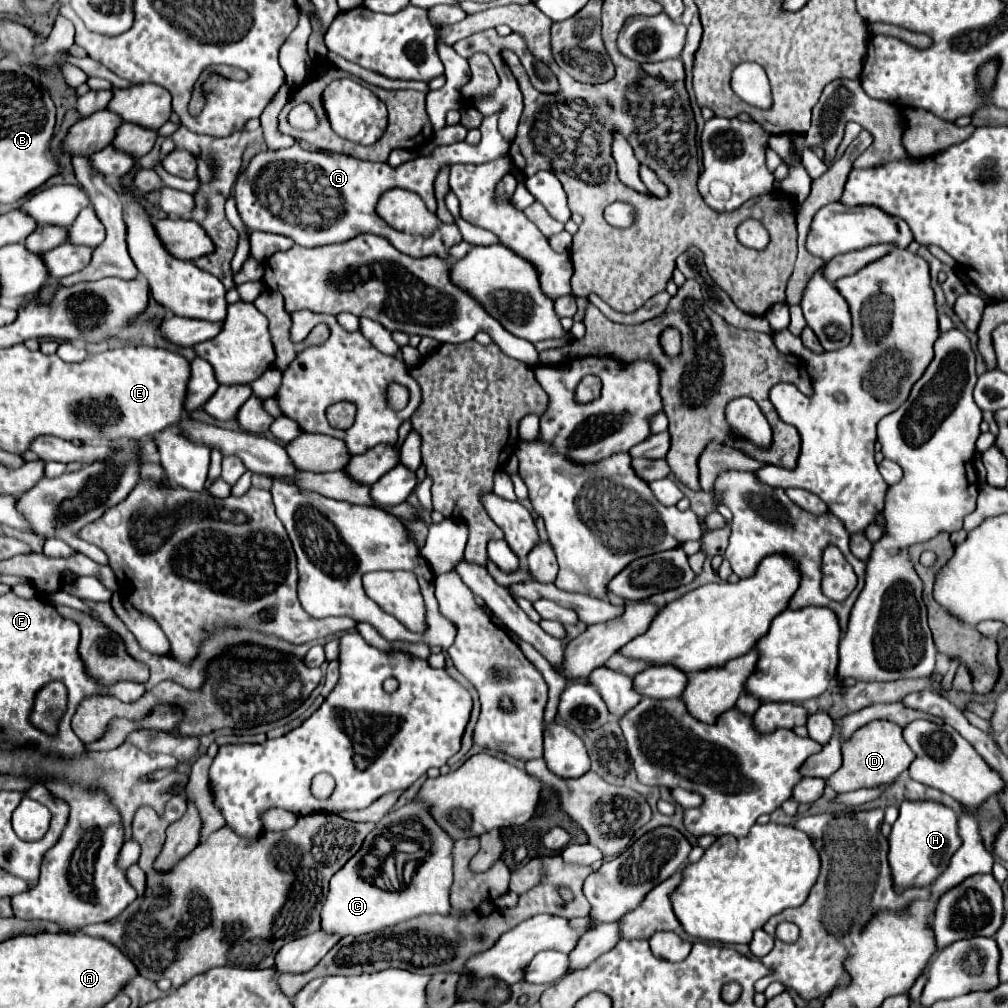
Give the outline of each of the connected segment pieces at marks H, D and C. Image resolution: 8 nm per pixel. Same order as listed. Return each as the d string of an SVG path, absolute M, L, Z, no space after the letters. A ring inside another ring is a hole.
M903 801L899 807L899 819L893 823L893 831L889 835L889 865L895 887L899 891L911 885L929 887L929 883L947 867L959 845L957 813L951 807L937 801Z
M871 721L865 727L857 729L851 739L843 741L843 765L841 769L827 779L827 783L837 793L847 793L863 787L877 787L877 785L891 785L903 771L909 769L911 761L915 759L913 751L903 739L903 727L893 721Z
M415 799L409 805L387 813L375 827L375 831L365 839L361 851L355 855L355 859L351 859L351 863L347 863L341 871L337 871L331 877L331 885L329 885L329 895L323 907L323 921L321 927L327 933L339 933L341 937L345 935L363 935L367 931L381 931L383 927L389 927L391 923L399 923L403 919L411 919L415 915L425 915L425 913L441 913L447 915L447 911L451 911L449 905L449 887L453 881L453 839L441 829L441 825L433 819L431 815L431 805ZM419 809L419 815L415 815L415 811ZM411 815L415 815L423 827L429 831L431 837L431 851L427 855L427 861L423 861L417 871L413 873L413 879L407 887L403 887L401 891L383 891L375 885L371 885L367 879L363 879L359 875L359 863L361 859L369 853L369 849L375 843L375 837L381 835L387 827L401 823L405 819L409 819Z

